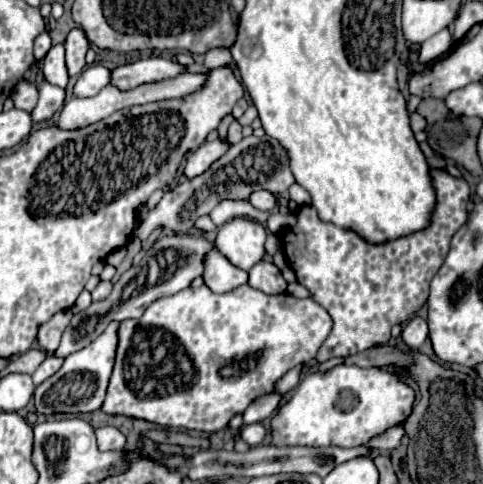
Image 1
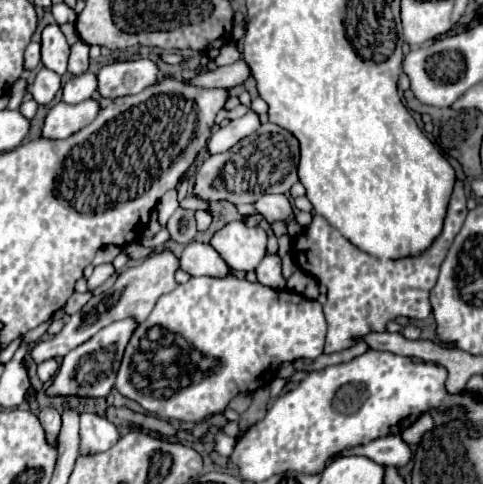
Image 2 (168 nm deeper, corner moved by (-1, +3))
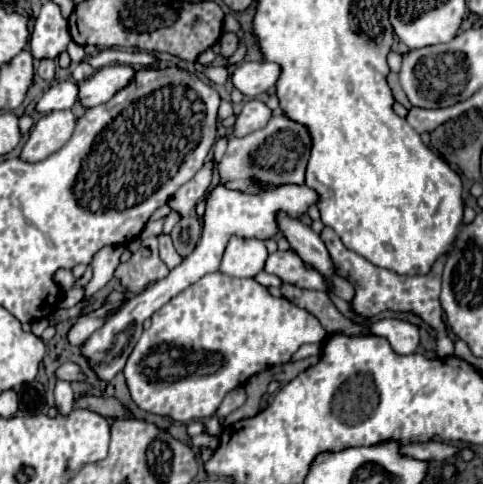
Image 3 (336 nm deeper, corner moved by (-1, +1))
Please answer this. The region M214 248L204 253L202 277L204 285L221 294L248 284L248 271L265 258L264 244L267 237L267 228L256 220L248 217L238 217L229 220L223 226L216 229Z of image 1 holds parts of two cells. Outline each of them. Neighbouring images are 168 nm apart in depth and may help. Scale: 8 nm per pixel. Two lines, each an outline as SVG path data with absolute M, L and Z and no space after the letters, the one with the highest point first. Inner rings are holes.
M248 217L233 218L218 227L216 232L213 243L215 249L235 267L249 271L265 258L267 228L256 220Z
M215 247L204 253L202 277L204 285L221 294L248 284L248 271L235 267Z

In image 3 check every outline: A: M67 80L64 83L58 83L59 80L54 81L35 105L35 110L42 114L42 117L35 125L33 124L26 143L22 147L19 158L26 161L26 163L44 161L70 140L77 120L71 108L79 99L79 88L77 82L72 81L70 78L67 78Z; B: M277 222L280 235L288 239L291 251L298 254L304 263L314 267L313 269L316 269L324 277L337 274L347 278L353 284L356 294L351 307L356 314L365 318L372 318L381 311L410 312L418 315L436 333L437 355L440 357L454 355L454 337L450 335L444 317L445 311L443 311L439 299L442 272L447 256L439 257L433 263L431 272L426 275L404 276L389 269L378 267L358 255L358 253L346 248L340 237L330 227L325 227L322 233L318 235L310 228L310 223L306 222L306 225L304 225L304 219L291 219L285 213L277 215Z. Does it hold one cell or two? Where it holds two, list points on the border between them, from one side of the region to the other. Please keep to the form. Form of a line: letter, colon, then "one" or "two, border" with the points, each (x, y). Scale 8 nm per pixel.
A: two, border (70, 110), (57, 109), (42, 115)
B: two, border (319, 235), (329, 254), (337, 273)

